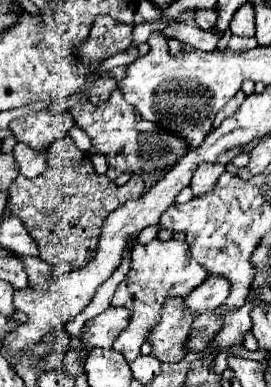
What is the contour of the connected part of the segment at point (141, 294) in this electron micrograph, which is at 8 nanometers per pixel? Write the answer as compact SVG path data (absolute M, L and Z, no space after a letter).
M153 239L147 245L135 245L131 251L131 269L125 275L125 279L117 285L115 295L111 299L113 307L125 307L131 313L129 327L117 337L117 341L113 343L113 349L121 351L127 363L135 361L139 357L139 349L145 341L145 335L153 331L153 327L157 325L157 319L161 317L163 301L177 295L189 295L189 291L199 287L207 277L209 273L205 273L203 267L191 257L185 241Z

